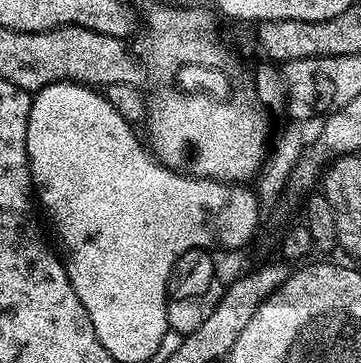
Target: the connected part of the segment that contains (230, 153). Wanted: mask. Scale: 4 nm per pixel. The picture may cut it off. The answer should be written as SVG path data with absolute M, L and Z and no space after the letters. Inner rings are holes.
M171 88L154 94L146 105L146 141L156 160L175 173L186 173L189 177L209 177L229 183L251 182L251 177L253 180L263 170L270 152L268 121L259 113L261 110L239 105L233 99Z

